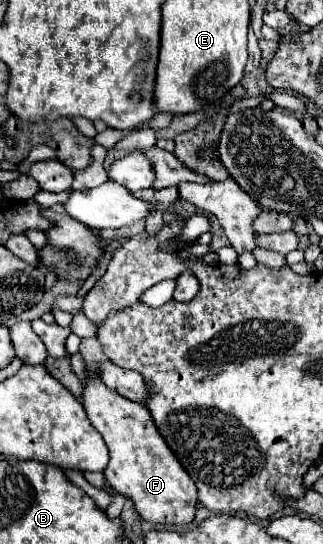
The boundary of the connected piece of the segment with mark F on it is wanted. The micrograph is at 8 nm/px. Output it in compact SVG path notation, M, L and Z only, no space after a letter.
M91 374L83 392L83 406L91 424L103 436L111 458L105 468L105 478L119 494L131 498L135 512L153 524L191 524L195 518L197 486L177 462L159 430L153 424L149 410L143 404L131 402L107 388L99 374Z

